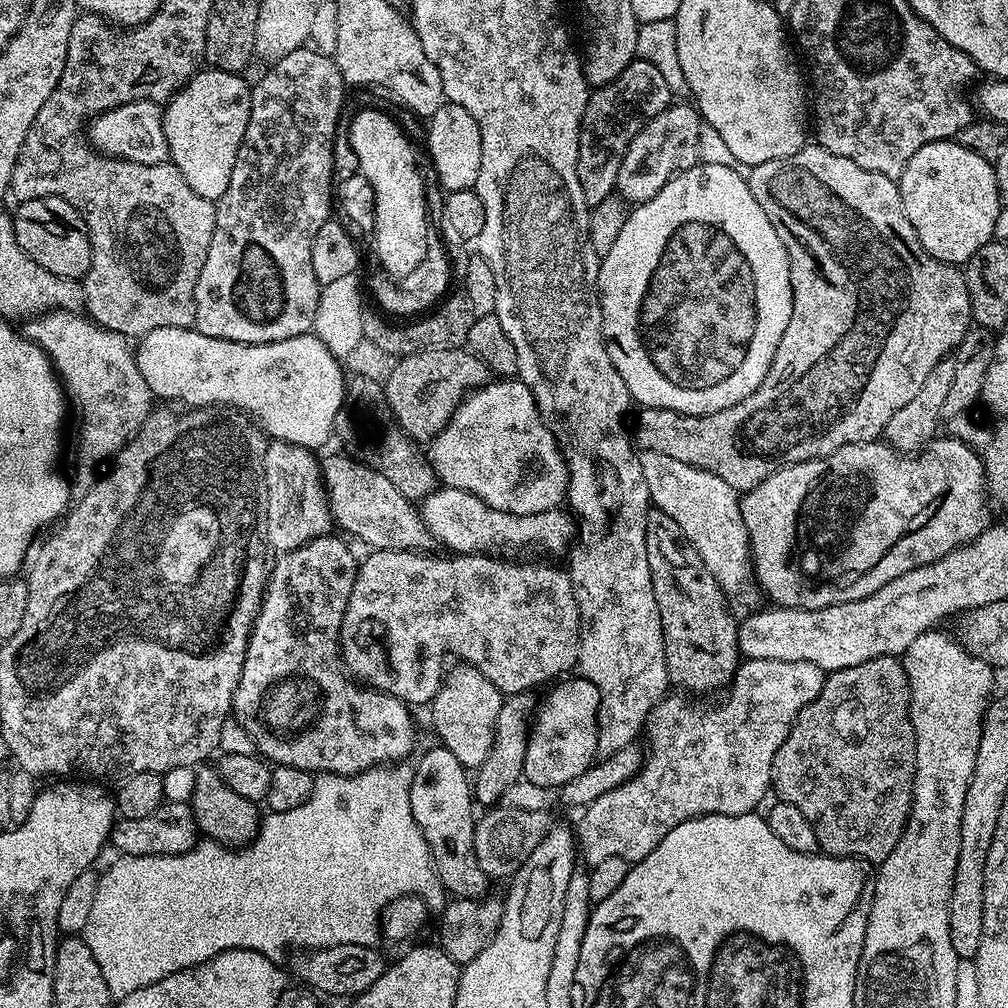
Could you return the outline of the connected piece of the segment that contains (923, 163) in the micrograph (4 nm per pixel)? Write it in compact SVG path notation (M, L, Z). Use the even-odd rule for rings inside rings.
M955 139L930 142L906 162L906 170L902 170L899 178L902 206L910 226L918 234L919 244L935 260L943 264L964 266L982 246L991 244L994 234L994 222L998 222L998 214L1002 207L998 194L998 182L993 161L982 158L982 154L974 154L974 150L966 150L966 146L957 144Z

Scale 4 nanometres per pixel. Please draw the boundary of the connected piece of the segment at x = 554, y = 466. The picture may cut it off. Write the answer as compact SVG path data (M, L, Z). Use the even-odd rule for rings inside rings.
M496 378L487 384L480 385L479 388L473 388L460 401L459 406L454 410L454 414L450 418L450 422L446 422L446 426L427 445L426 455L429 464L432 465L437 481L443 487L466 490L470 494L482 498L482 502L486 502L486 506L494 506L494 510L502 510L510 514L525 516L526 514L549 512L552 508L560 508L565 503L568 491L568 468L564 465L564 456L557 449L552 431L544 425L544 420L540 416L538 406L534 402L534 394L530 394L530 390L525 386L524 381L519 378Z

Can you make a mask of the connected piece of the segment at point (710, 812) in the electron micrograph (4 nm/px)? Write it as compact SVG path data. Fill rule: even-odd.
M745 659L732 675L732 683L719 697L720 705L699 704L699 699L687 695L665 695L650 710L648 723L642 732L648 735L644 764L634 778L622 782L610 794L602 794L583 809L584 821L575 825L574 839L585 865L603 862L605 858L622 858L635 862L646 858L674 826L695 816L741 816L756 812L764 795L772 788L772 763L778 746L786 742L798 714L818 694L824 685L825 673L814 662L774 662Z

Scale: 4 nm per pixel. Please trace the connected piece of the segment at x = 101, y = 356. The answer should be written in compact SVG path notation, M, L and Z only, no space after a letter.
M59 310L25 319L23 324L23 336L31 344L37 344L52 359L52 366L64 385L65 393L71 399L72 396L76 399L76 408L80 411L81 466L92 468L95 464L103 465L111 461L112 457L117 456L135 438L136 432L154 410L152 391L150 386L146 386L146 378L142 378L142 370L138 370L136 354L129 337L111 332L109 328L101 328L85 315Z

